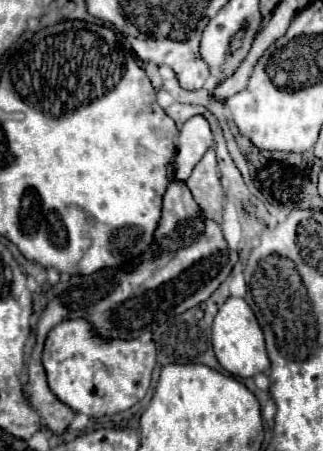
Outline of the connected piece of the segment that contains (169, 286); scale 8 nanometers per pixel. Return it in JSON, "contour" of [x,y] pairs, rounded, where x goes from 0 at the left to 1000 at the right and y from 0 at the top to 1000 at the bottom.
{"contour":[[[536,401],[505,432],[505,481],[480,512],[467,552],[430,570],[424,596],[387,605],[375,596],[294,601],[288,610],[189,619],[152,645],[152,676],[133,690],[108,743],[115,765],[102,769],[102,796],[90,805],[90,876],[96,894],[115,898],[133,933],[164,965],[195,965],[232,911],[170,880],[146,854],[146,831],[127,809],[127,778],[146,738],[201,707],[269,707],[282,729],[319,752],[437,752],[511,716],[529,694],[560,698],[579,685],[628,672],[647,654],[703,619],[728,583],[740,579],[734,557],[709,557],[684,503],[641,486],[622,459],[604,450],[573,401]]]}

